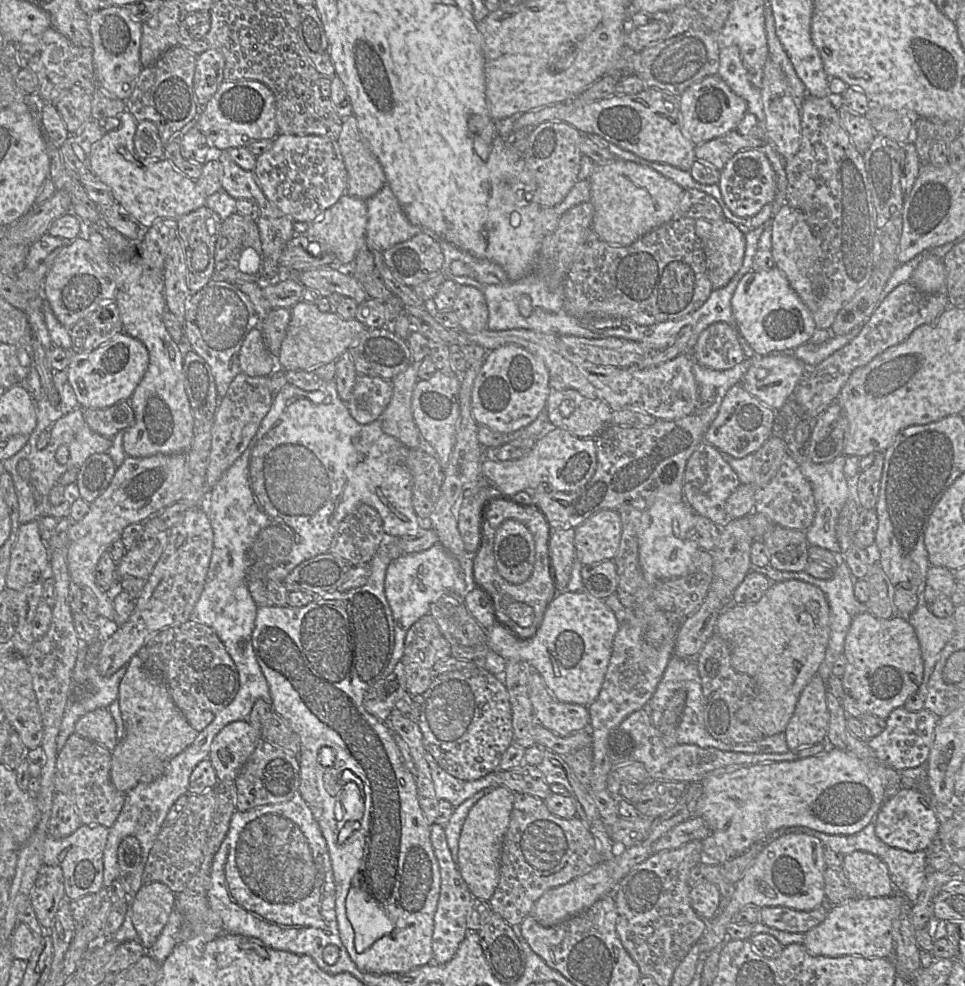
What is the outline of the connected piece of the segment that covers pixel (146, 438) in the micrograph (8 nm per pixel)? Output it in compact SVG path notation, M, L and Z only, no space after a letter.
M97 231L91 233L88 242L110 260L115 271L114 302L120 313L124 333L140 340L149 353L147 370L129 399L135 421L123 431L123 448L128 456L137 458L187 453L193 441L194 417L185 390L183 347L172 339L162 320L166 310L163 276L147 268L139 254L129 259L114 257L107 242Z

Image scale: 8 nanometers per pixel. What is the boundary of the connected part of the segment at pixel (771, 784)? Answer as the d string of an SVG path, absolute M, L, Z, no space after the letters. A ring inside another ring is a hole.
M831 747L815 756L794 761L775 761L751 765L731 772L711 774L702 780L703 794L693 816L701 817L718 845L733 859L767 835L779 834L789 828L806 827L825 834L855 834L875 819L885 801L882 779L877 775L877 762L865 762Z

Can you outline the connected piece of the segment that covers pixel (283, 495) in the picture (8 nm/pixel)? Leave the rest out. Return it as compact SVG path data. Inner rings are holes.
M335 381L316 391L305 391L287 383L274 396L269 412L246 450L204 497L201 509L210 520L214 545L204 589L195 605L192 619L212 628L221 639L237 667L240 688L234 700L206 728L198 732L195 740L166 762L165 770L159 778L149 783L140 781L126 792L123 808L114 825L108 828L103 853L103 890L107 893L110 884L120 876L117 859L120 841L126 836L136 837L141 846L141 862L145 866L170 809L181 796L189 792L190 775L200 761L209 759L211 744L218 732L231 722L248 721L257 700L262 699L271 704L269 685L252 645L258 605L249 592L247 578L283 583L302 561L330 552L341 522L360 504L368 504L379 512L387 535L402 537L413 535L421 529L421 518L413 506L413 477L400 462L400 447L407 446L384 432L381 419L370 424L361 424L354 419L340 397Z

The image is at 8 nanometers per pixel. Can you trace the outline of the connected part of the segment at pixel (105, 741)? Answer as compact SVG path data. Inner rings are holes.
M98 708L83 715L75 725L75 732L106 747L110 752L119 742L117 726L108 708Z

